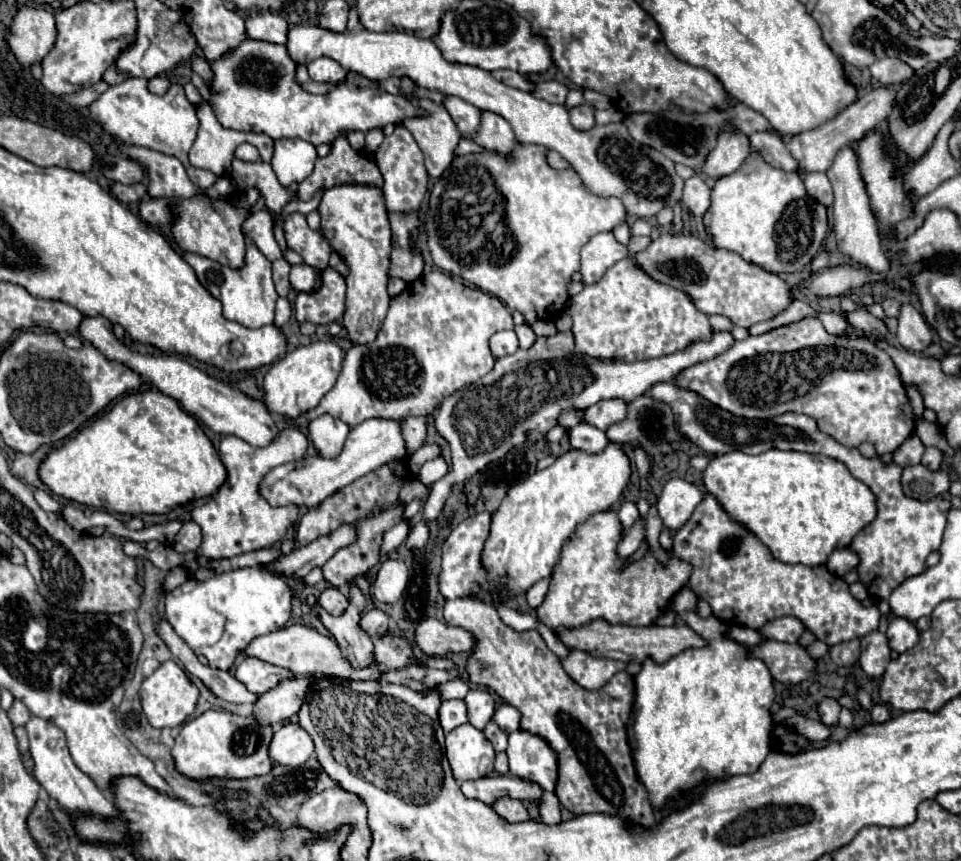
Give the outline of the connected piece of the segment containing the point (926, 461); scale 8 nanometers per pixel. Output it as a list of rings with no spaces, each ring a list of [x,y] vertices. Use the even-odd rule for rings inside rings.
[[[931,446],[931,448],[925,448],[925,454],[923,454],[921,464],[927,466],[929,470],[939,470],[941,468],[941,460],[943,460],[943,452]]]

